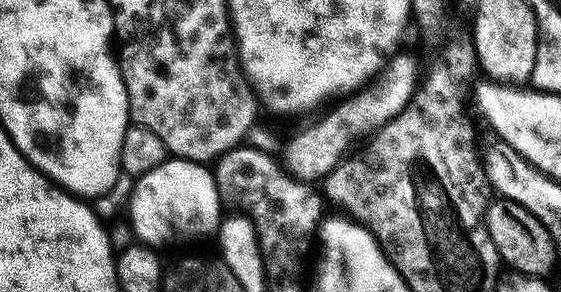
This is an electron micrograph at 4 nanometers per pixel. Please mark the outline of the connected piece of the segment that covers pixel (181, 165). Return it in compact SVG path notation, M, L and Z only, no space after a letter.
M171 156L153 168L153 172L145 172L134 179L129 199L131 232L142 245L152 248L195 242L218 231L221 221L219 206L221 199L214 173L202 162Z

